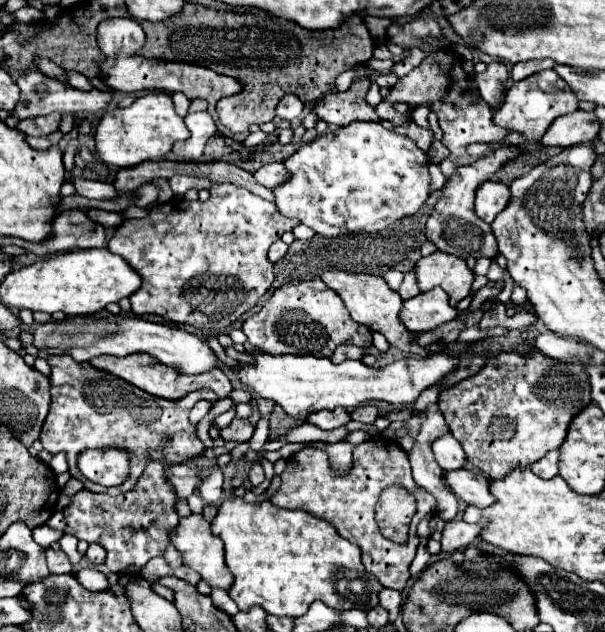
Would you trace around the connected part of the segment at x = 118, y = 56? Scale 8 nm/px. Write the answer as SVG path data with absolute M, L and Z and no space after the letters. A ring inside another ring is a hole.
M107 18L99 24L97 30L97 42L101 50L105 52L107 60L101 64L101 80L121 92L135 92L135 90L163 90L163 92L183 92L189 100L203 98L207 100L207 111L214 117L217 130L225 137L243 140L241 134L235 136L229 132L220 122L215 111L215 104L225 96L239 94L243 90L243 84L237 78L217 74L215 70L209 70L205 66L193 66L185 62L165 62L165 60L149 60L135 56L135 52L143 46L145 34L141 26L131 18Z

